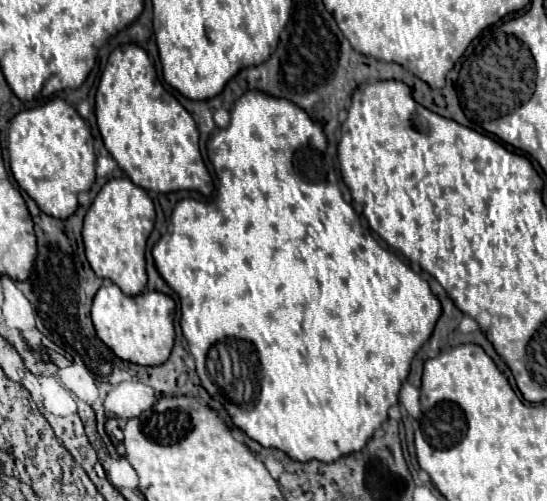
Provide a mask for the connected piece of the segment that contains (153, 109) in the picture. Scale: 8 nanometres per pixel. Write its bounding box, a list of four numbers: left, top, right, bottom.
[95,45,213,197]

